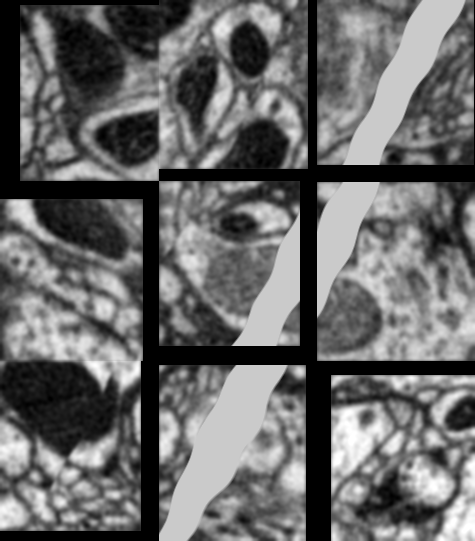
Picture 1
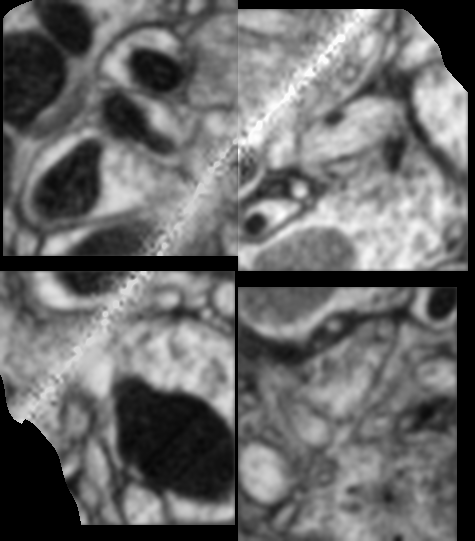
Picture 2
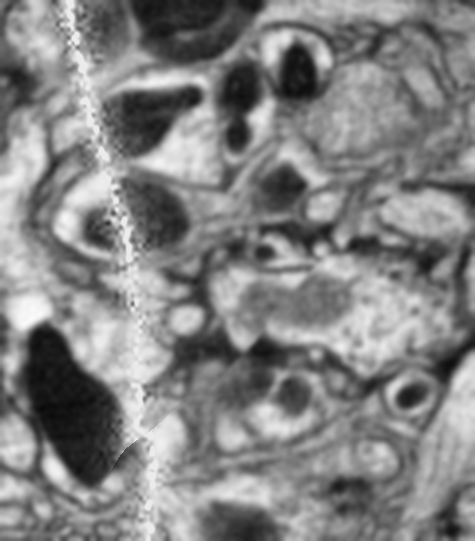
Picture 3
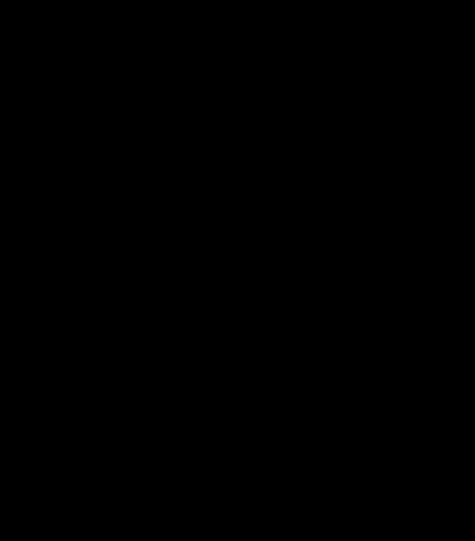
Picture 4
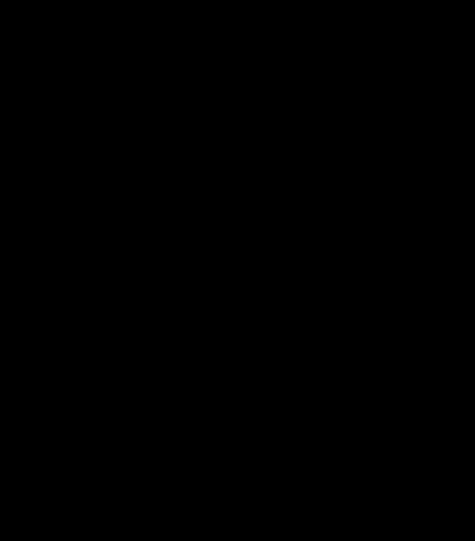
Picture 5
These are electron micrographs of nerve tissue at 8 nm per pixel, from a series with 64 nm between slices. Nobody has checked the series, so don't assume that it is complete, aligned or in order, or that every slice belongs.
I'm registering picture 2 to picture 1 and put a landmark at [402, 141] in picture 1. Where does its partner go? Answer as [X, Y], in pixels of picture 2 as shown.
[328, 105]

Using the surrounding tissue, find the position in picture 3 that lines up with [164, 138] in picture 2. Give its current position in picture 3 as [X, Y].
[243, 133]

